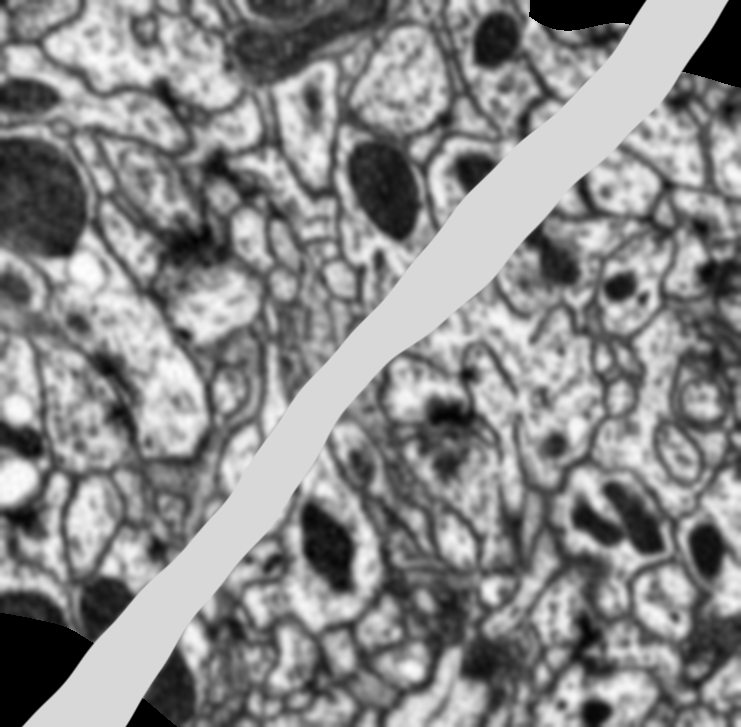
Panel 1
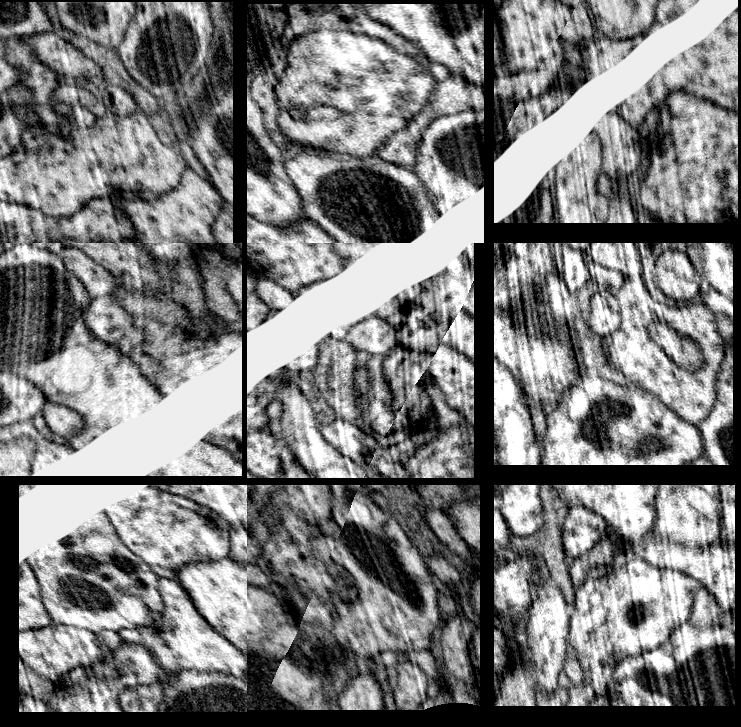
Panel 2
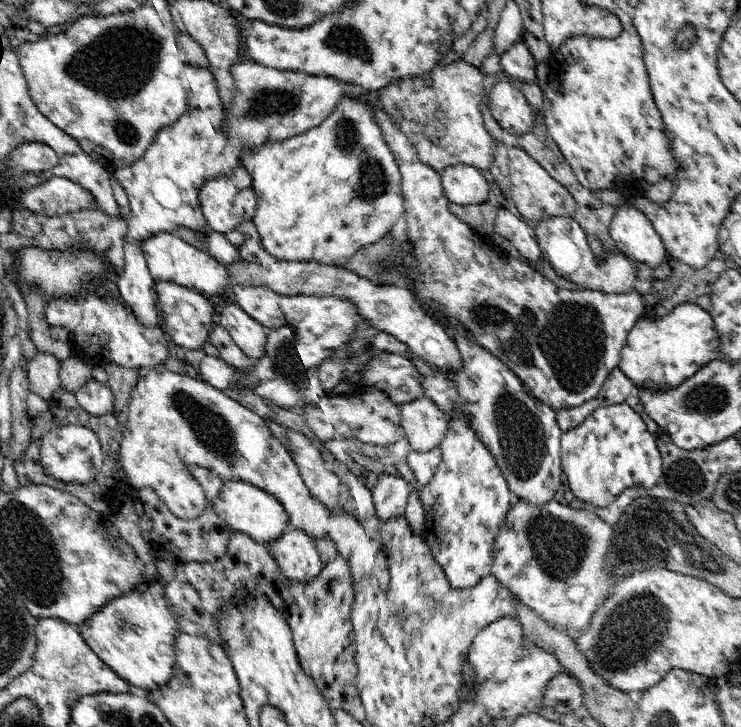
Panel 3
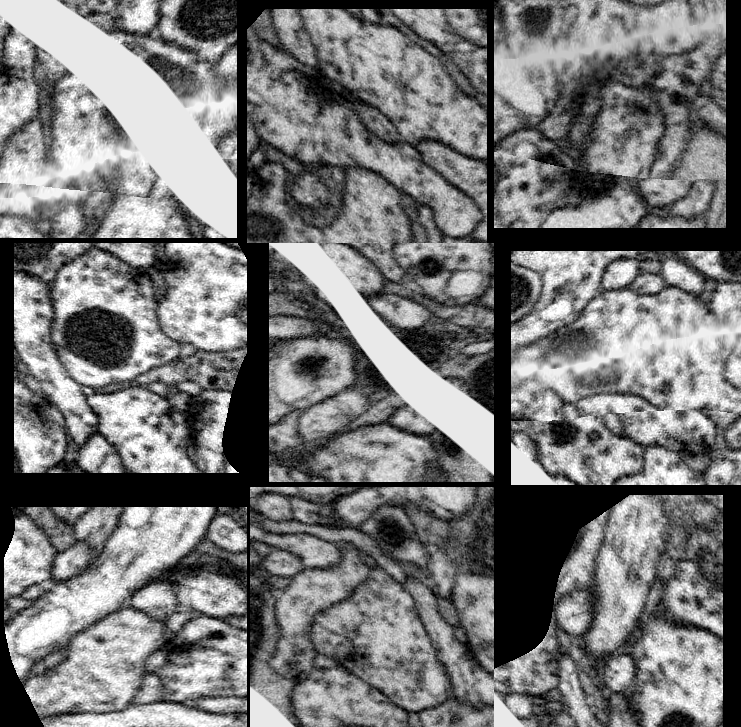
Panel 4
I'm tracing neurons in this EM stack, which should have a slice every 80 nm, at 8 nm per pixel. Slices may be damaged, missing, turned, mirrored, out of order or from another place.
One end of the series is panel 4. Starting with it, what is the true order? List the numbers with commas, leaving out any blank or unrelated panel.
4, 1, 2, 3

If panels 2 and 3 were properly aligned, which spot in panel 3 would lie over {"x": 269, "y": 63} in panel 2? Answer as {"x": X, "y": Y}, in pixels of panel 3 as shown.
{"x": 630, "y": 504}

